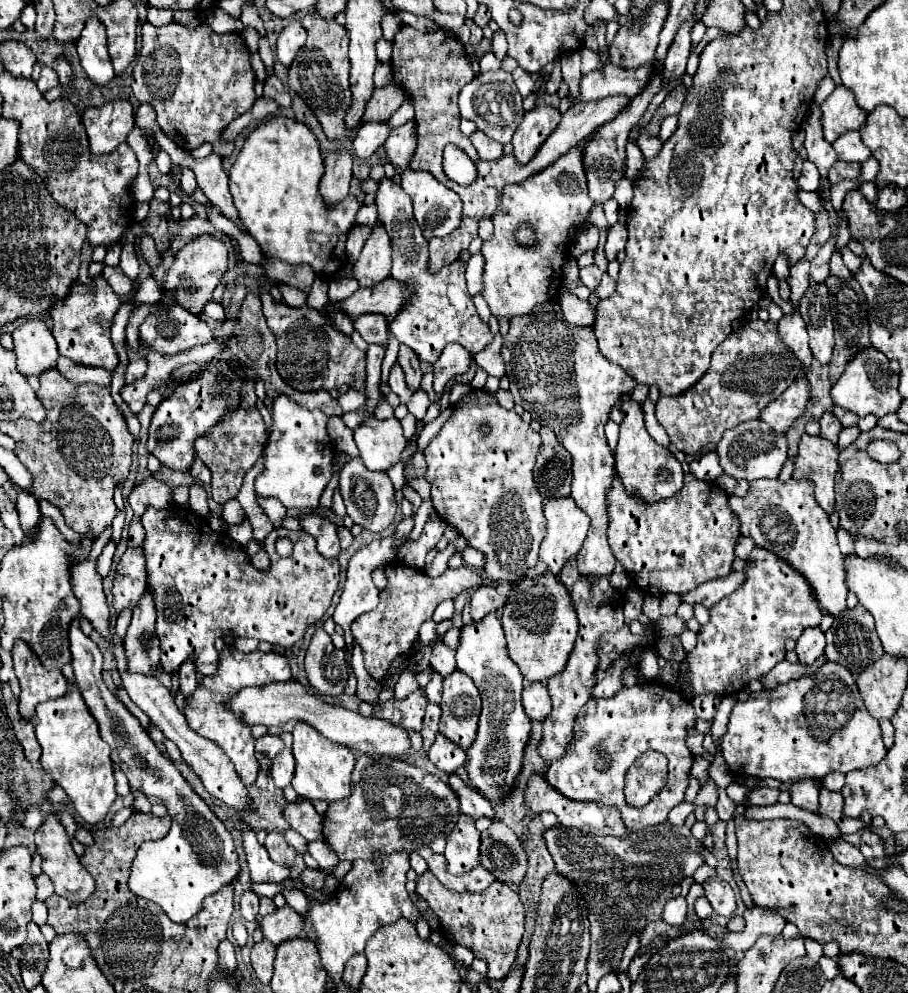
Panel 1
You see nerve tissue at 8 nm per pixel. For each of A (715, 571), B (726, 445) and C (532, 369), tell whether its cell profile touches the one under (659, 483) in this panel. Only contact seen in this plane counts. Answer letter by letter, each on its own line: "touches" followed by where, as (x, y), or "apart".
A: touches (641, 498)
B: apart
C: touches (614, 462)

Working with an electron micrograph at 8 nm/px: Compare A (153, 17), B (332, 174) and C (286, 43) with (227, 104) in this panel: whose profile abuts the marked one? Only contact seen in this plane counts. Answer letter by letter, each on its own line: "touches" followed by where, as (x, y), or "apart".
A: touches (158, 25)
B: apart
C: apart

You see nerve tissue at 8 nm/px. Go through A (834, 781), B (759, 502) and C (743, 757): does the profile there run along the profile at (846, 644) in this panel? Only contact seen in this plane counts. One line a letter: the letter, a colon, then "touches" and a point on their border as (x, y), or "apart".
A: apart
B: touches (840, 613)
C: touches (842, 666)

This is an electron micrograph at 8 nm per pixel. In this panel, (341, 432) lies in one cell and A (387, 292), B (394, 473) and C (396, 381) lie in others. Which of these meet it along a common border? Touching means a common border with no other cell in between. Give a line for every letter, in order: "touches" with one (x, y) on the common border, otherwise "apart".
A: apart
B: apart
C: apart

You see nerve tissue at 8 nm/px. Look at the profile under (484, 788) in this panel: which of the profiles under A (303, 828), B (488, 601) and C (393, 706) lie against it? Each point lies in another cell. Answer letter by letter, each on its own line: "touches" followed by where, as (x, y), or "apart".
A: apart
B: touches (485, 616)
C: apart

